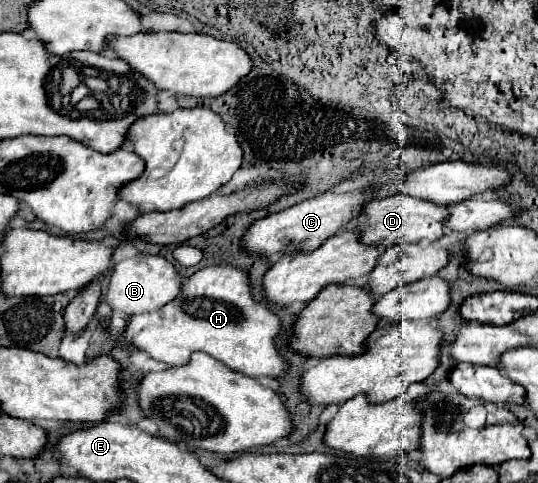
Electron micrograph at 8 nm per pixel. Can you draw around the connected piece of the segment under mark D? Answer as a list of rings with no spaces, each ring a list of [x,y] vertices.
[[[396,194],[388,198],[374,198],[362,212],[358,212],[358,220],[354,220],[352,228],[362,232],[364,244],[378,244],[378,246],[394,246],[400,242],[418,242],[422,238],[438,240],[442,236],[442,222],[448,216],[444,206],[438,206],[430,200],[418,200],[408,194]]]

